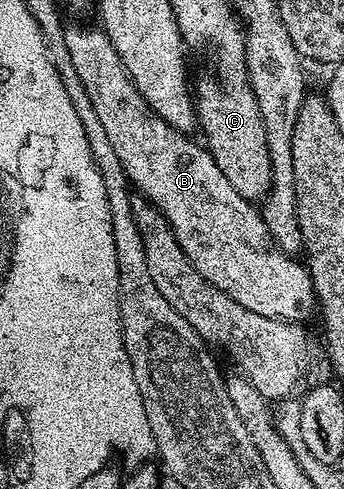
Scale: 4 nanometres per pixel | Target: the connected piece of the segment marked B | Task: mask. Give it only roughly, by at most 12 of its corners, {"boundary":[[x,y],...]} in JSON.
{"boundary":[[101,27],[63,31],[133,191],[216,290],[305,321],[305,263],[144,102]]}

